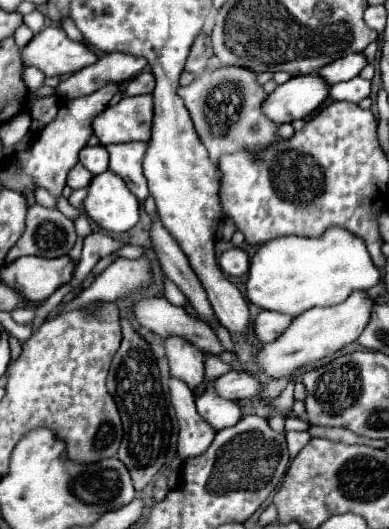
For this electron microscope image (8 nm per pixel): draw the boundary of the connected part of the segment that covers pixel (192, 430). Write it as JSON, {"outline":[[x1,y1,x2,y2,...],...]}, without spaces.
{"outline":[[171,377,171,403,179,421,179,455,185,461,187,457,201,455,207,451,215,437,215,429,203,421,203,417,195,409,195,395,187,387,187,383]]}

